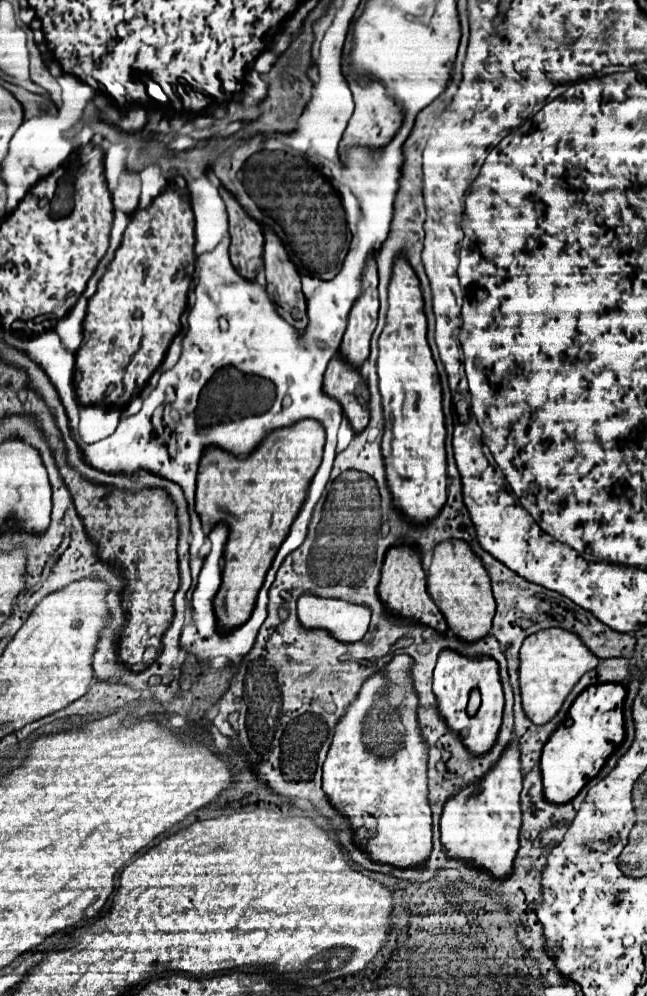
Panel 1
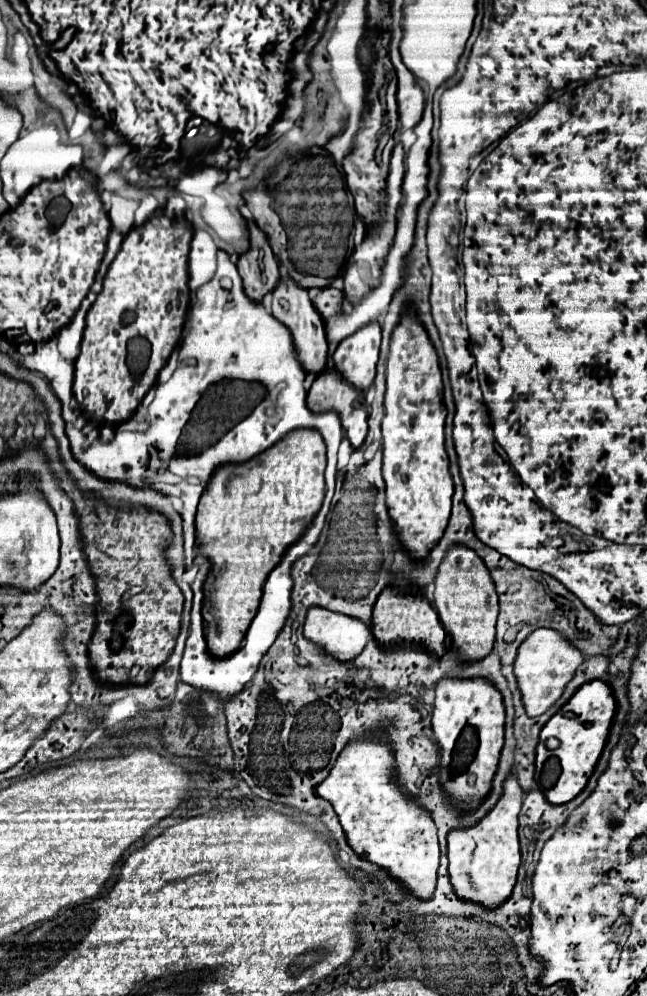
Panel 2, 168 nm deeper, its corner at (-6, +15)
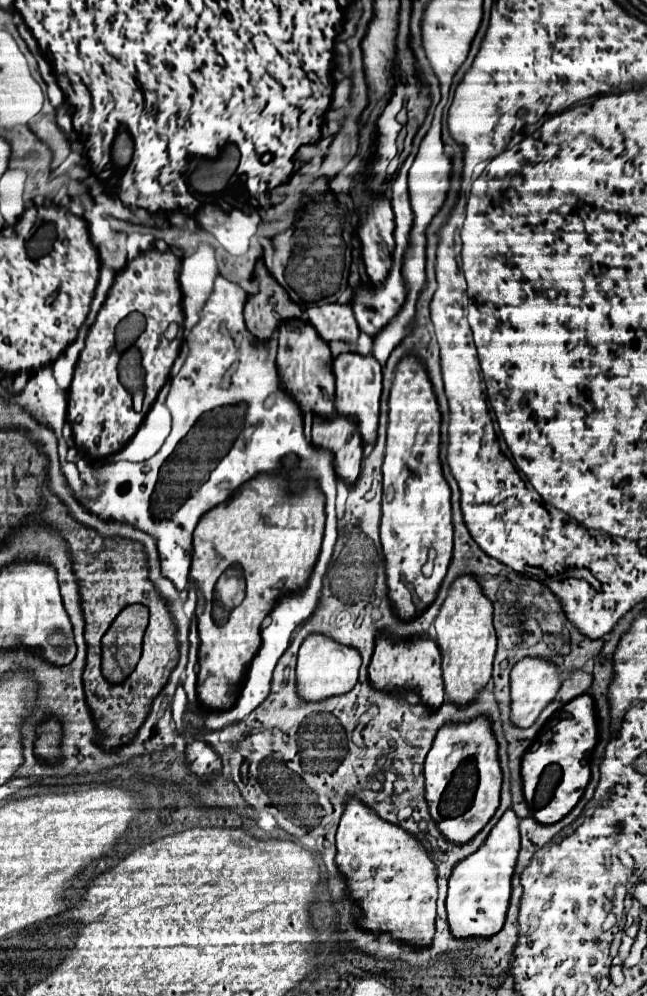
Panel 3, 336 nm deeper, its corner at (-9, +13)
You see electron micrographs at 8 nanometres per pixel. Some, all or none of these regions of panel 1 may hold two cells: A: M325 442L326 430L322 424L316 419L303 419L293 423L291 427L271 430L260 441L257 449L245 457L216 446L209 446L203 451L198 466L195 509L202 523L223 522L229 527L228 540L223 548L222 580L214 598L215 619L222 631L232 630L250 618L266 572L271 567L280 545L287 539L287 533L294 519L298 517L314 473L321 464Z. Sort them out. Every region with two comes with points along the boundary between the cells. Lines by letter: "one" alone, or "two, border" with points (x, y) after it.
A: one

